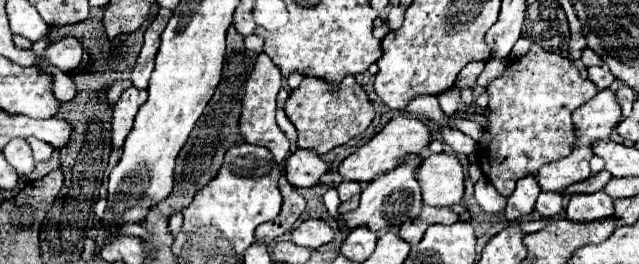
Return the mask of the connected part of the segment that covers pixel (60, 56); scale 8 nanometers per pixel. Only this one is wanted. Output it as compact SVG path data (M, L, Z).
M68 36L68 38L62 38L56 44L48 46L46 52L44 52L44 56L46 56L46 60L50 64L54 64L56 68L60 68L62 72L70 72L82 60L82 46L80 46L80 42L76 38Z

